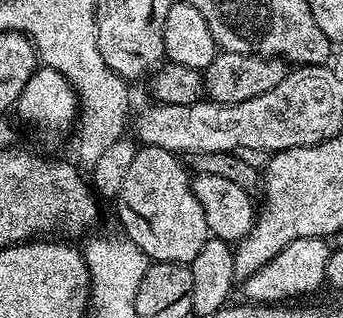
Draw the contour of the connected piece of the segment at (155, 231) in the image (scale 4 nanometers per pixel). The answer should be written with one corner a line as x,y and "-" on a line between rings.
144,145
136,148
131,165
124,174
123,185
119,188
115,204
117,215
121,218
120,230
150,261
188,265
195,257
199,257
199,249
203,249
203,245
211,237
203,205
199,205
199,197
195,197
193,192
190,168
174,152
167,149

